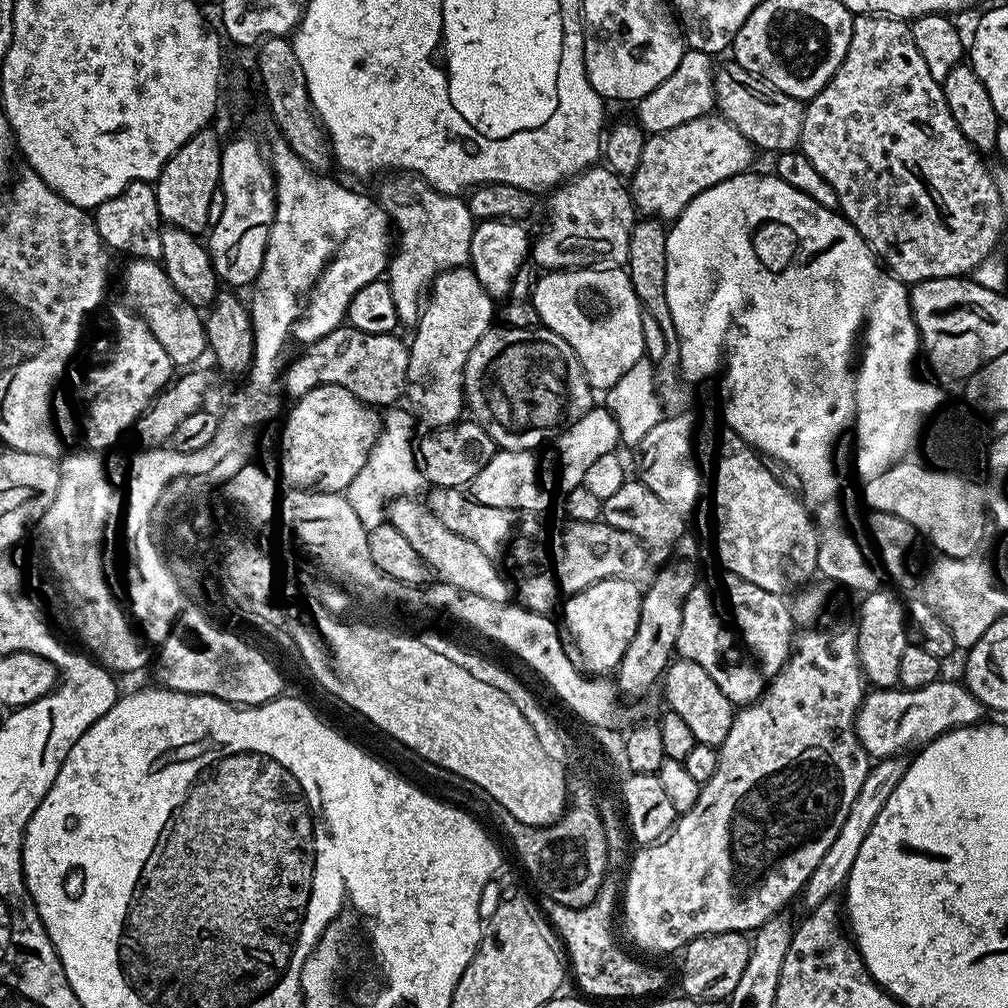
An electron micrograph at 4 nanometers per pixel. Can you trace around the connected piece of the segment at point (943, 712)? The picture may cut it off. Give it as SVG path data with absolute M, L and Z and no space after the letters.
M947 678L935 680L930 686L921 688L876 688L869 691L856 710L854 731L857 742L862 745L873 761L896 758L907 748L915 749L930 740L970 724L981 723L985 715L984 705L970 694L963 683Z

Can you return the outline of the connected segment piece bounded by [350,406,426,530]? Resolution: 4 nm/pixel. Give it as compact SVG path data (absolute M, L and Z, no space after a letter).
M400 406L393 407L381 433L380 440L377 441L372 451L372 456L363 470L358 474L358 478L352 484L350 489L350 499L353 508L357 510L359 518L363 521L365 527L369 530L376 528L385 523L386 509L391 501L398 499L400 496L415 497L420 487L425 487L424 470L418 459L418 440L416 432L412 429L412 416L408 412L403 412Z

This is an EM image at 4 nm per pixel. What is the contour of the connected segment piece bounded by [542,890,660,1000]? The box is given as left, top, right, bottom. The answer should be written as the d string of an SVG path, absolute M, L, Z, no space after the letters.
M607 890L601 891L591 904L582 908L571 908L550 899L543 903L542 911L564 945L571 975L572 972L576 975L576 984L585 997L605 996L608 1000L616 1000L619 996L640 996L659 986L660 980L654 973L640 972L639 962L631 960L616 945L612 937L612 896Z

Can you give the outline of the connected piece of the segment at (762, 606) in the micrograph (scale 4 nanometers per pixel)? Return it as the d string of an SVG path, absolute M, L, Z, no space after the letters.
M720 570L717 576L697 582L686 598L675 655L702 666L733 706L743 706L756 700L788 661L794 647L792 628L792 610L781 593L762 590L735 572Z

